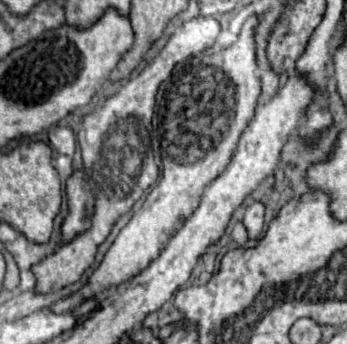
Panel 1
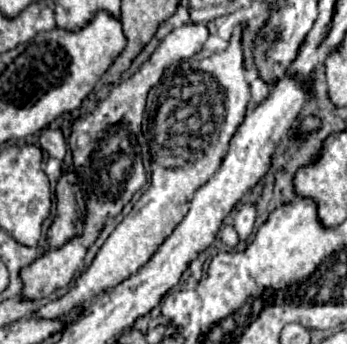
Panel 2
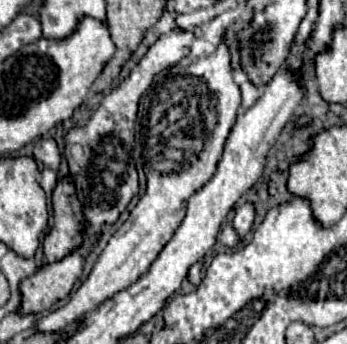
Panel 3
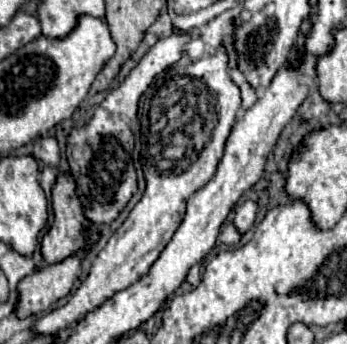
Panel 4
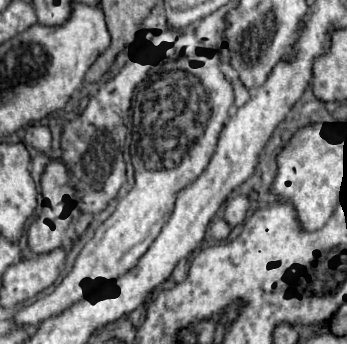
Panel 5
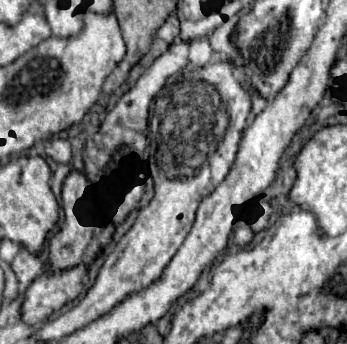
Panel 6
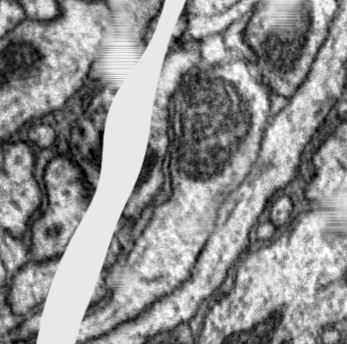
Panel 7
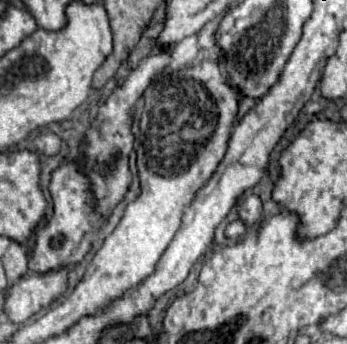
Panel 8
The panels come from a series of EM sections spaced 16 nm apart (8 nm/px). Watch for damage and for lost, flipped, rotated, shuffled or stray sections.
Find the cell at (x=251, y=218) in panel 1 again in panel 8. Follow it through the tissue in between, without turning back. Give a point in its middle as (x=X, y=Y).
(x=251, y=211)

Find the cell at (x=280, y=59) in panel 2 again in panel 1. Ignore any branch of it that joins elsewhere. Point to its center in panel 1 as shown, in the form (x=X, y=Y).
(x=300, y=17)

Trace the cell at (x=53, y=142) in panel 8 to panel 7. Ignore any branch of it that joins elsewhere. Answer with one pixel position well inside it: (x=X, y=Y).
(x=44, y=135)

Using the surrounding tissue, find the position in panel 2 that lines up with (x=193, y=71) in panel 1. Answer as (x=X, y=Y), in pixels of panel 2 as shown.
(x=183, y=76)

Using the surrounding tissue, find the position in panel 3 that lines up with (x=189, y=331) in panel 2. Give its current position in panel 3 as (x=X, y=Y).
(x=193, y=335)

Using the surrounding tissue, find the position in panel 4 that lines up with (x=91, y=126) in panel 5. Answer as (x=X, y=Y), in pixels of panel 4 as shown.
(x=99, y=135)

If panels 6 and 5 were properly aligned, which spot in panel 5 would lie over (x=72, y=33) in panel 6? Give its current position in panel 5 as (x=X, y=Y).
(x=57, y=20)

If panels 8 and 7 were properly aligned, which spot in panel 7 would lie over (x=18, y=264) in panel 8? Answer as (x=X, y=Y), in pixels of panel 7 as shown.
(x=15, y=255)

